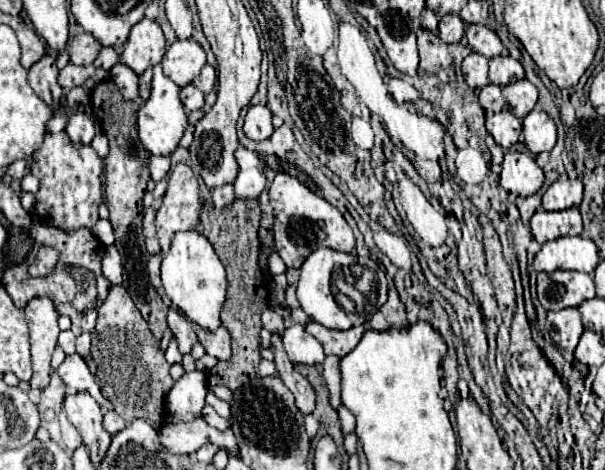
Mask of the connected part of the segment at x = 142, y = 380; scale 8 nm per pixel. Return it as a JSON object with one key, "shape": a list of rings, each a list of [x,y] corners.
{"shape":[[[123,285],[111,287],[107,299],[99,307],[91,357],[97,365],[97,377],[103,383],[103,391],[115,411],[127,423],[145,419],[159,429],[165,417],[165,393],[173,387],[173,379],[165,355],[157,349],[157,339]]]}

